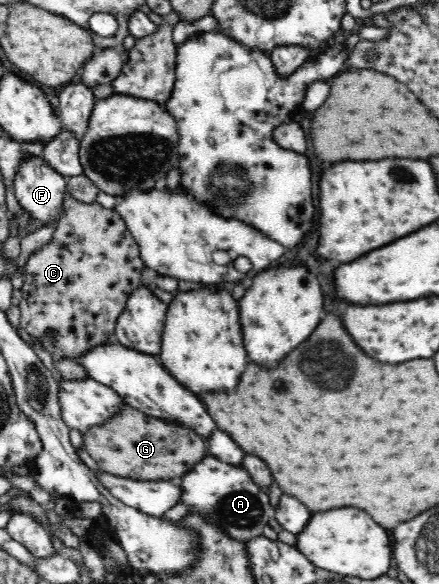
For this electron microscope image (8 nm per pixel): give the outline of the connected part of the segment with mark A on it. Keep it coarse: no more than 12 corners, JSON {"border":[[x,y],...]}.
{"border":[[205,457],[179,503],[230,538],[263,535],[273,514],[240,466]]}

